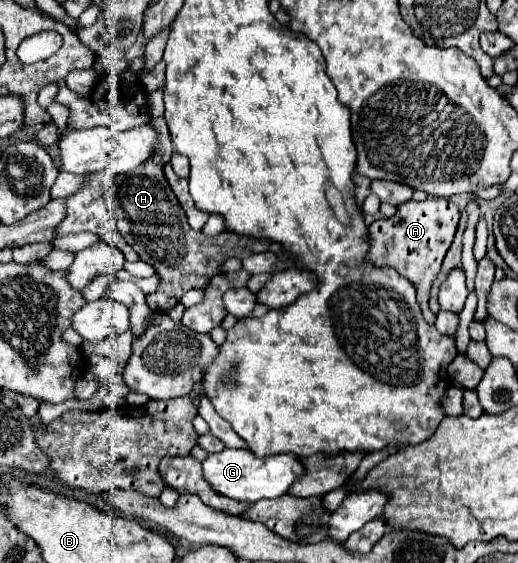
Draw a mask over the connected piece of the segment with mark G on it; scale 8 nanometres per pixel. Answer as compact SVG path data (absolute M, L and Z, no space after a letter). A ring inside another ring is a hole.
M225 448L223 452L207 454L201 466L203 466L203 478L217 494L245 504L253 504L263 498L279 498L289 490L289 484L293 484L293 480L301 476L301 464L297 464L297 458L293 454L257 458L249 450Z

